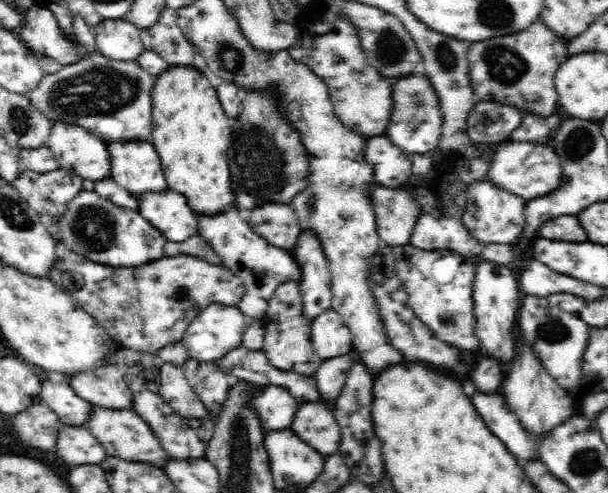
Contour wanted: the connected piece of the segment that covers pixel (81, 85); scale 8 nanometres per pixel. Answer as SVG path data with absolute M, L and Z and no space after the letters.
M96 50L86 53L79 62L63 65L61 70L45 75L42 81L27 95L31 104L45 114L51 122L65 122L80 125L82 128L94 132L105 142L150 142L152 133L152 104L151 91L156 81L156 75L149 74L135 61L116 61L105 58Z

